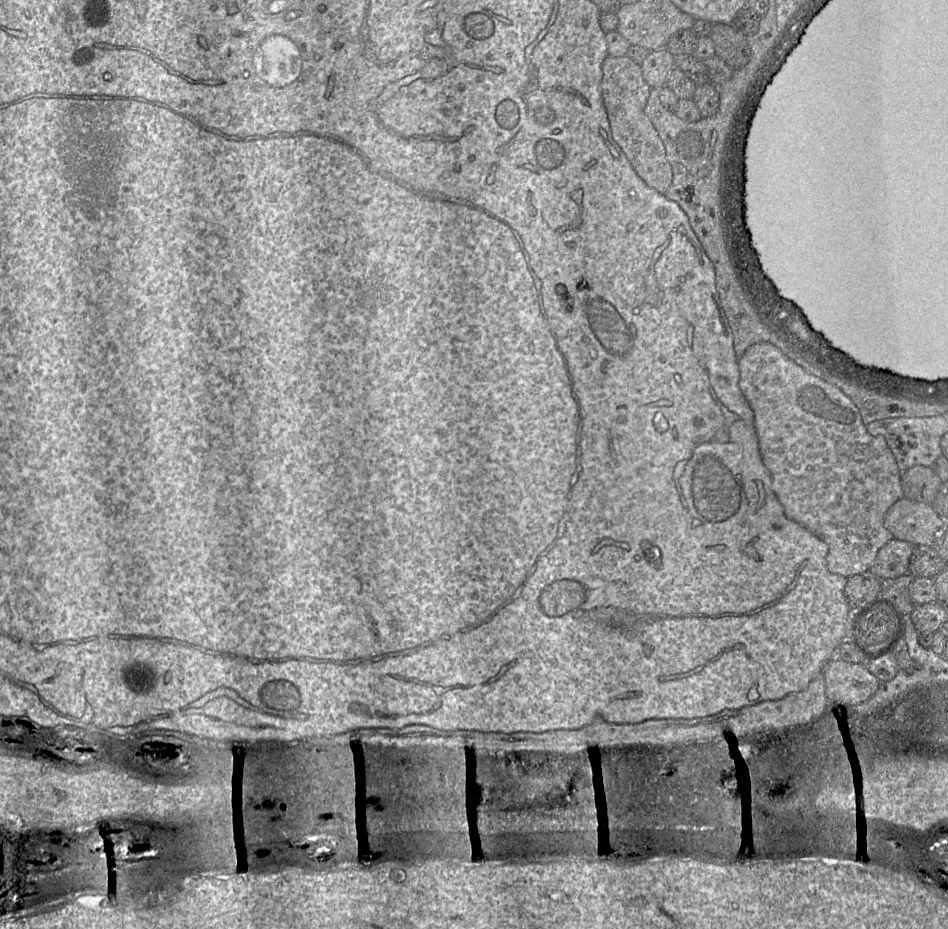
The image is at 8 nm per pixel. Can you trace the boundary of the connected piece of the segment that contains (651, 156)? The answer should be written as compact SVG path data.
M608 55L602 63L601 95L614 141L638 176L651 188L663 194L673 179L665 147L652 122L645 114L651 87L642 77L640 66L625 56Z

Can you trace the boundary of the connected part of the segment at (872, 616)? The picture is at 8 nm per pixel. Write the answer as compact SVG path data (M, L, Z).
M879 599L860 610L854 623L854 641L869 654L885 650L897 634L899 617L897 610Z

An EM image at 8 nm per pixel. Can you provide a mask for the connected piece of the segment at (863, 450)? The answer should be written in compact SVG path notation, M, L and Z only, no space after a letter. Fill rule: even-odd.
M762 342L750 346L742 357L739 358L738 366L738 385L753 412L761 457L771 475L772 490L783 506L785 515L789 519L801 524L828 545L826 563L829 572L848 578L867 571L874 562L878 551L894 538L891 532L884 527L884 516L896 501L904 497L901 472L884 437L882 435L872 436L868 433L857 407L838 388L809 374L772 344Z

